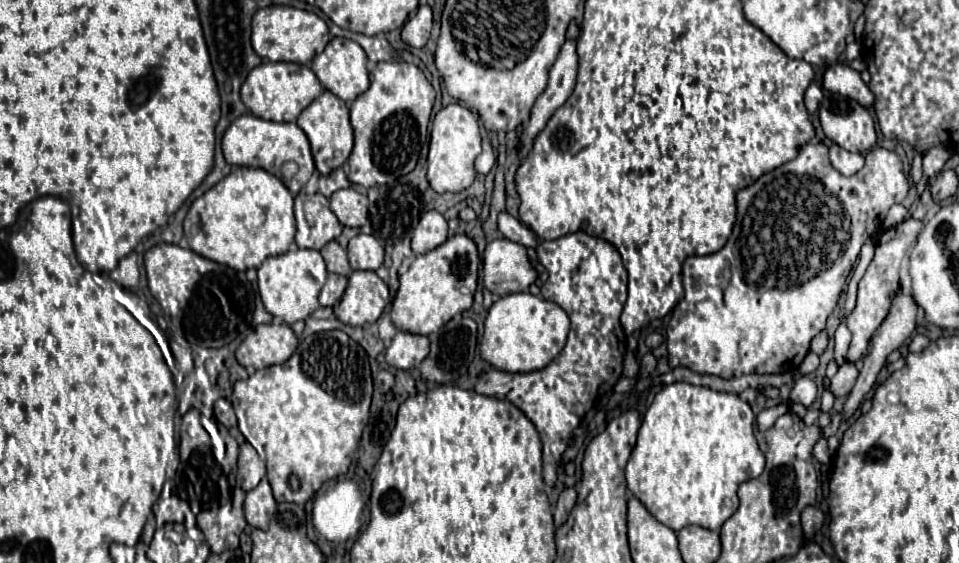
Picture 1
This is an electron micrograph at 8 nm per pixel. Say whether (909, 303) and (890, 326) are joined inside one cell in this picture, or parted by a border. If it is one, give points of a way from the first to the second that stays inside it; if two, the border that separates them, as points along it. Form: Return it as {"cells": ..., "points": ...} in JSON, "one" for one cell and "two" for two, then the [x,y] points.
{"cells":"one","points":[[906,309]]}

